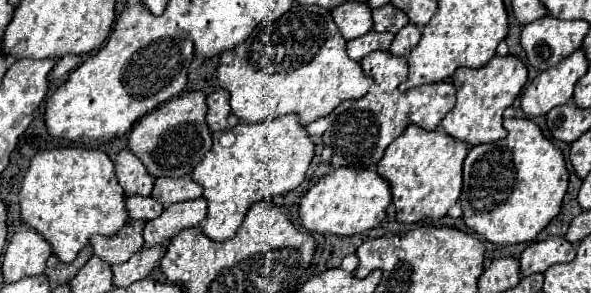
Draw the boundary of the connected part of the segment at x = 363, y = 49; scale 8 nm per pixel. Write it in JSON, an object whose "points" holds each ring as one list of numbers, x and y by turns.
{"points":[[366,33,354,41,348,41,348,57,354,61,362,61,372,51,384,51,390,47,394,33]]}

